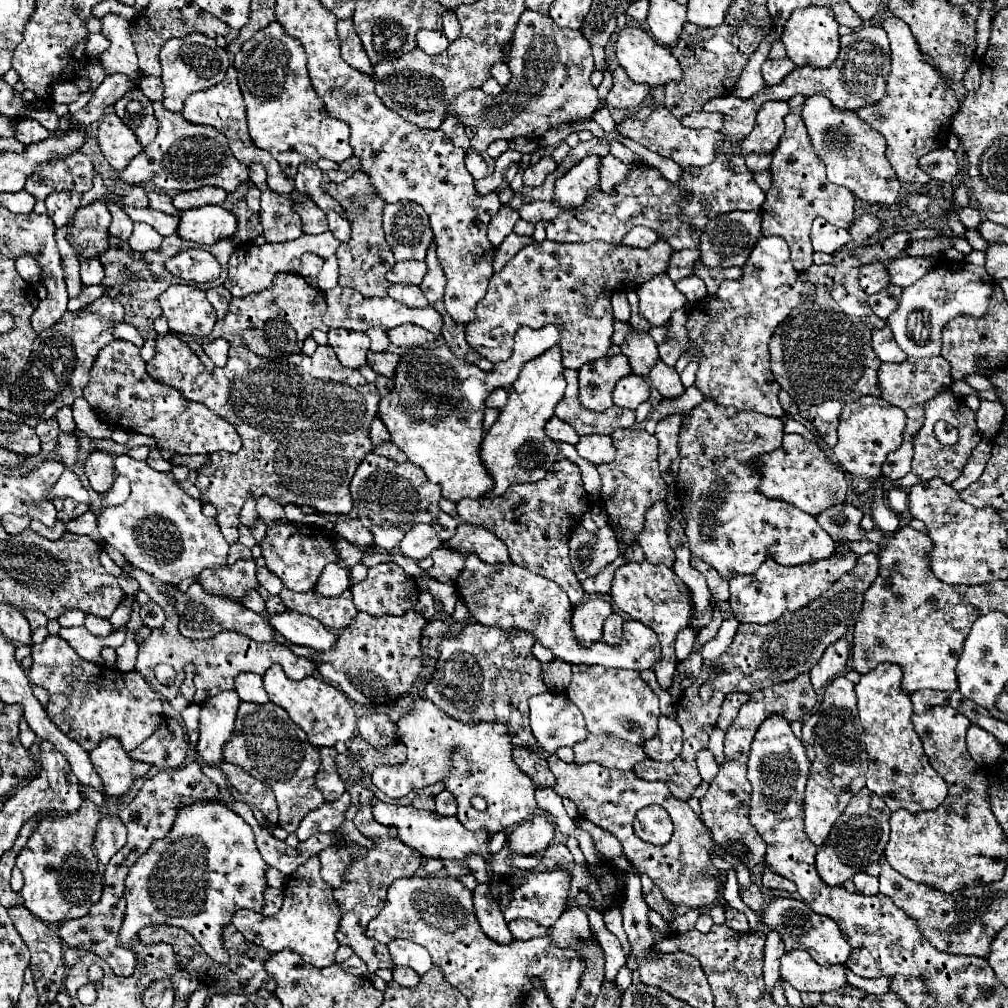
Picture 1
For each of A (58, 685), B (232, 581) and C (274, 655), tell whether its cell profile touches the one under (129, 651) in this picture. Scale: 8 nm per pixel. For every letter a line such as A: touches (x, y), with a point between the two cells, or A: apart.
A: touches (122, 671)
B: apart
C: touches (136, 657)

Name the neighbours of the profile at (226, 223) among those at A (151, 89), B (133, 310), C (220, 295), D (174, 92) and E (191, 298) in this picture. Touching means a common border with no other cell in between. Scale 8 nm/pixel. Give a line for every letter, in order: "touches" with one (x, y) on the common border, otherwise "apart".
A: apart
B: touches (181, 238)
C: apart
D: apart
E: apart

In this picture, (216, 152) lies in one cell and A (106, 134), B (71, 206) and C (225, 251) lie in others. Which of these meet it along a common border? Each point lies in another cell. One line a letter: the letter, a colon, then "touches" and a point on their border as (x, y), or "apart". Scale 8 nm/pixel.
A: touches (130, 160)
B: apart
C: apart

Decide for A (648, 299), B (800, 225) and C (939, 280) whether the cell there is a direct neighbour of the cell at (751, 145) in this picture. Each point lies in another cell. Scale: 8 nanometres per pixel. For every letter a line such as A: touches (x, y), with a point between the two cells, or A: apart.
A: apart
B: touches (782, 133)
C: apart

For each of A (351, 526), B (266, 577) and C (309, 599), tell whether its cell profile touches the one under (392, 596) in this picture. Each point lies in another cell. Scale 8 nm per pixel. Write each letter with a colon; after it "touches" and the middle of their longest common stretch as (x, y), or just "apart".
A: apart
B: apart
C: touches (352, 599)

